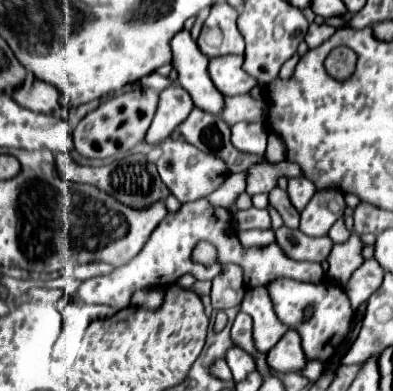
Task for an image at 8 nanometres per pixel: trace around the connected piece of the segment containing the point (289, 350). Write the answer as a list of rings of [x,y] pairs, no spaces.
[[[288,330],[284,338],[268,352],[270,368],[276,372],[298,372],[306,364],[306,356],[300,346],[300,336],[296,330]]]

